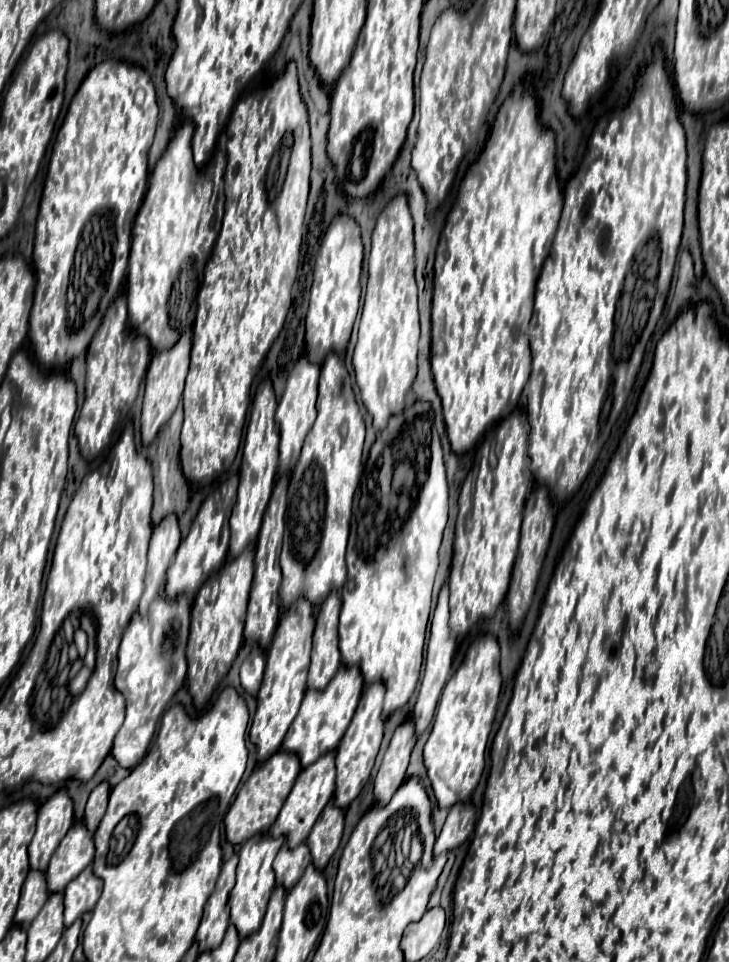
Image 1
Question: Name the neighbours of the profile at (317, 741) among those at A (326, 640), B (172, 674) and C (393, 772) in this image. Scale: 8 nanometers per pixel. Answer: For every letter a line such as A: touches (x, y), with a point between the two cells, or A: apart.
A: touches (328, 685)
B: apart
C: apart

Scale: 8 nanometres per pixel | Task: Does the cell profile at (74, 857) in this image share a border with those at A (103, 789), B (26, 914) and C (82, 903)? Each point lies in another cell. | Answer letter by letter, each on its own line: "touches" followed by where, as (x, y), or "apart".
A: touches (87, 828)
B: touches (46, 883)
C: touches (76, 877)

